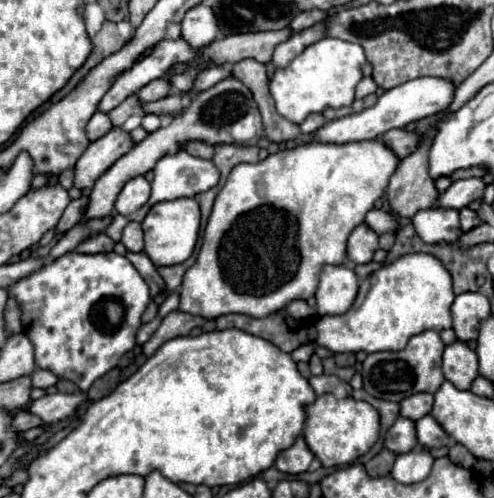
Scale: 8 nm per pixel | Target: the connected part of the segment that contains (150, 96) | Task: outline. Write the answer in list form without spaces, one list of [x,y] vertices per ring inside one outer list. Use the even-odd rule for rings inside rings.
[[[158,78],[158,80],[152,80],[150,84],[146,84],[140,92],[138,92],[138,100],[140,104],[144,102],[154,102],[154,100],[160,100],[164,96],[170,94],[170,82],[168,78]]]

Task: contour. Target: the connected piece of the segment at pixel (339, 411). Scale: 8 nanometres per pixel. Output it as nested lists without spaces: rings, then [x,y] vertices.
[[[322,394],[316,398],[314,404],[306,408],[306,414],[308,418],[304,426],[304,440],[324,468],[356,462],[372,448],[372,444],[378,440],[380,434],[378,410],[372,404],[354,400],[350,396],[338,400],[334,394]]]

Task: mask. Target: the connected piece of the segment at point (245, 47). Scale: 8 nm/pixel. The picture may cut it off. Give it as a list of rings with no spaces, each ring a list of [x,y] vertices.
[[[292,28],[272,30],[272,32],[246,32],[218,38],[202,50],[204,60],[216,64],[236,64],[244,58],[254,58],[262,64],[270,62],[272,52],[278,44],[286,42],[292,36]]]

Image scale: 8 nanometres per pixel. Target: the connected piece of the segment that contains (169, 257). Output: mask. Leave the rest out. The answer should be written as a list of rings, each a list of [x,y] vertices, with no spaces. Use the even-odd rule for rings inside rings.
[[[176,198],[172,202],[158,202],[150,208],[142,220],[144,230],[144,252],[150,256],[154,266],[172,266],[188,260],[194,252],[198,230],[200,230],[200,206],[196,198]]]

